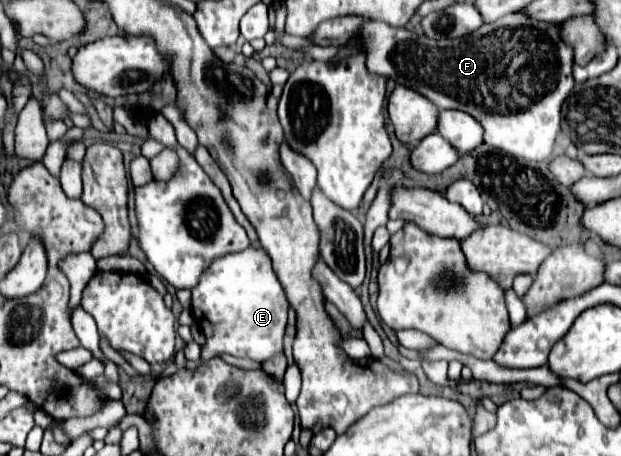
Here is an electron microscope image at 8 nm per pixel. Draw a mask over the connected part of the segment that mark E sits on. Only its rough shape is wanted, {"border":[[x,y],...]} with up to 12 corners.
{"border":[[270,256],[216,258],[192,288],[198,360],[282,350],[288,300]]}

